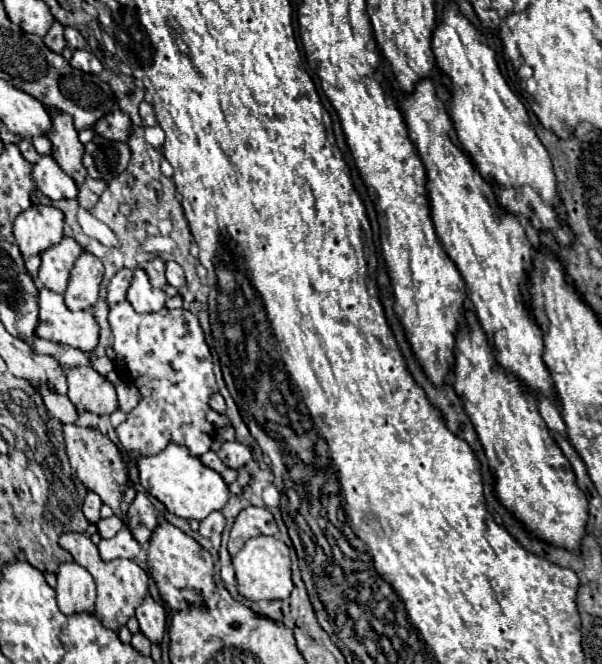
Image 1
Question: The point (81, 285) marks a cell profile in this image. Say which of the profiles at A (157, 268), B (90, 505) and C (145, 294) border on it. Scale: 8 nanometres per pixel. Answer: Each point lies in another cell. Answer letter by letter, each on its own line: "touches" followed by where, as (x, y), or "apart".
A: apart
B: apart
C: apart

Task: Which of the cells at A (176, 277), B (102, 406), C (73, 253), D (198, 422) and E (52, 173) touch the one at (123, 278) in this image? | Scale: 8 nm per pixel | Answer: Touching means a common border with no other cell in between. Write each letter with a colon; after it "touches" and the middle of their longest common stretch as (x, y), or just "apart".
A: apart
B: apart
C: apart
D: touches (117, 302)
E: apart

